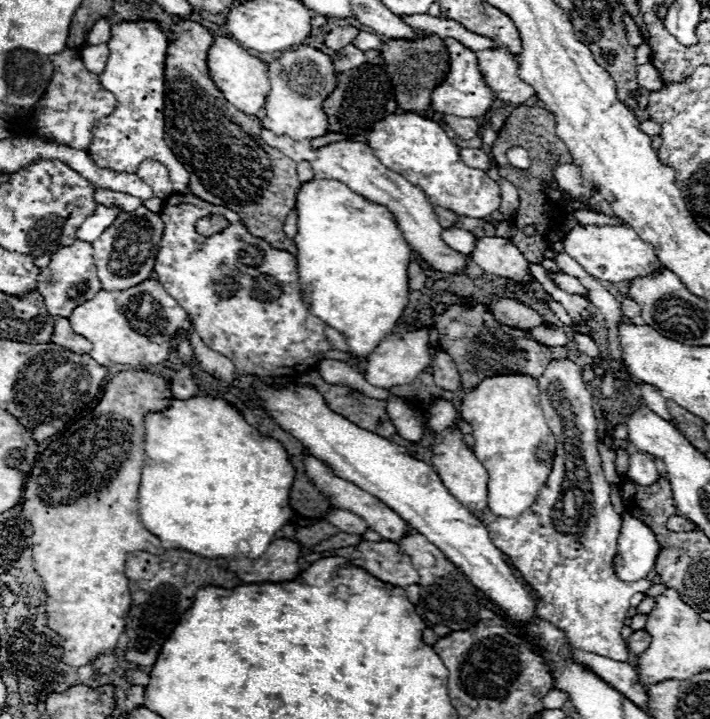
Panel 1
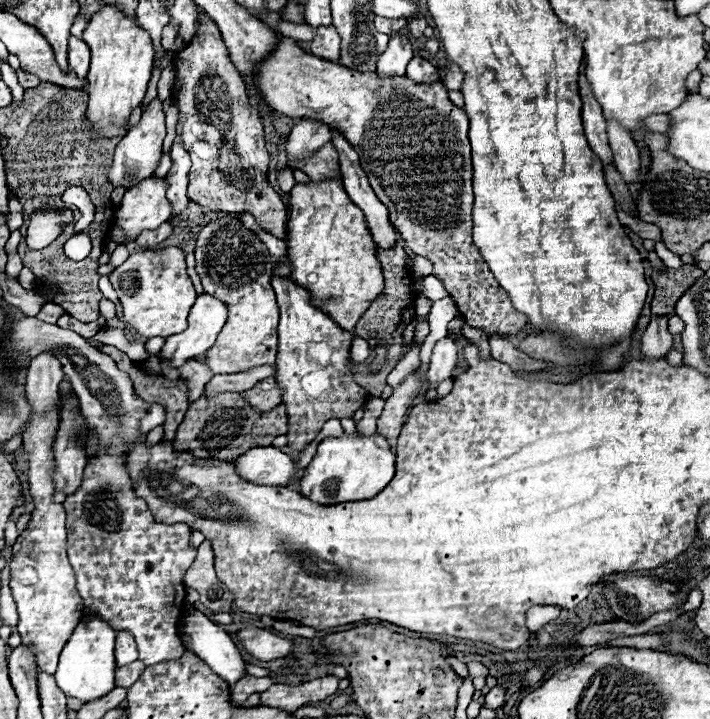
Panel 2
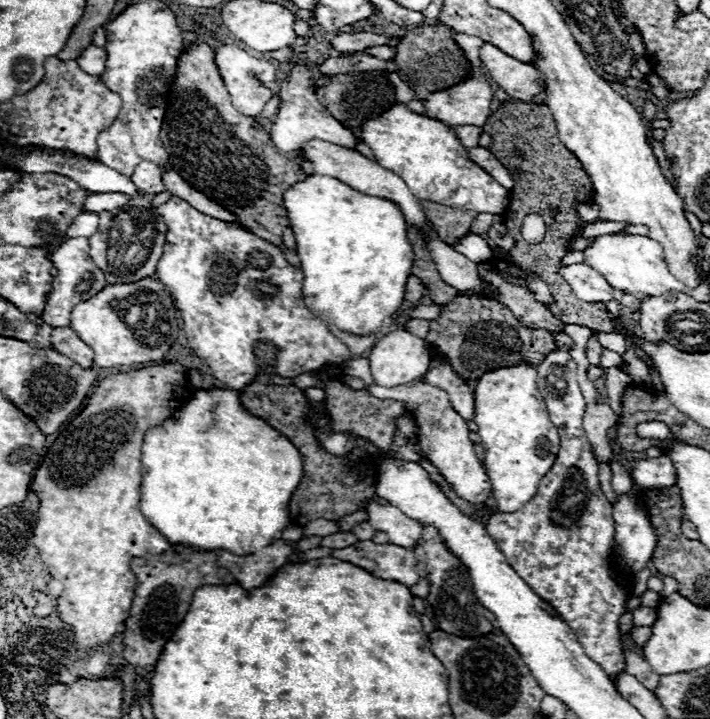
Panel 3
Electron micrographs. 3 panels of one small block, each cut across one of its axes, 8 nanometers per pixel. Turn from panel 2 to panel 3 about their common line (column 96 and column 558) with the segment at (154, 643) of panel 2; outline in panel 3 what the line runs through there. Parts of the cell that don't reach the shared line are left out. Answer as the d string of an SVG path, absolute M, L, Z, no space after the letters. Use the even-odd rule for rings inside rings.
M558 348L538 366L536 380L550 420L558 430L560 450L554 466L546 478L542 478L536 496L514 514L490 516L486 530L510 566L558 612L574 630L586 654L598 662L612 680L614 674L626 666L618 628L618 620L626 612L626 596L610 578L616 522L612 504L600 490L598 462L582 426L586 400L576 378L576 362L568 352Z

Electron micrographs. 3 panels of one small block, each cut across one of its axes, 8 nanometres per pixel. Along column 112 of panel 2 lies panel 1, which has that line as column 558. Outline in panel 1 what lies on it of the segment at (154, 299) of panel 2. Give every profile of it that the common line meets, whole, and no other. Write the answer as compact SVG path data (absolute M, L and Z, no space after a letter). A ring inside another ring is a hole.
M548 270L548 274L550 274L550 276L552 276L552 280L554 280L562 290L566 290L568 294L588 298L590 290L588 290L588 288L584 288L584 286L580 284L580 280L578 280L578 278L574 278L574 276L570 276L570 274L564 274L564 272L552 272L552 270Z

